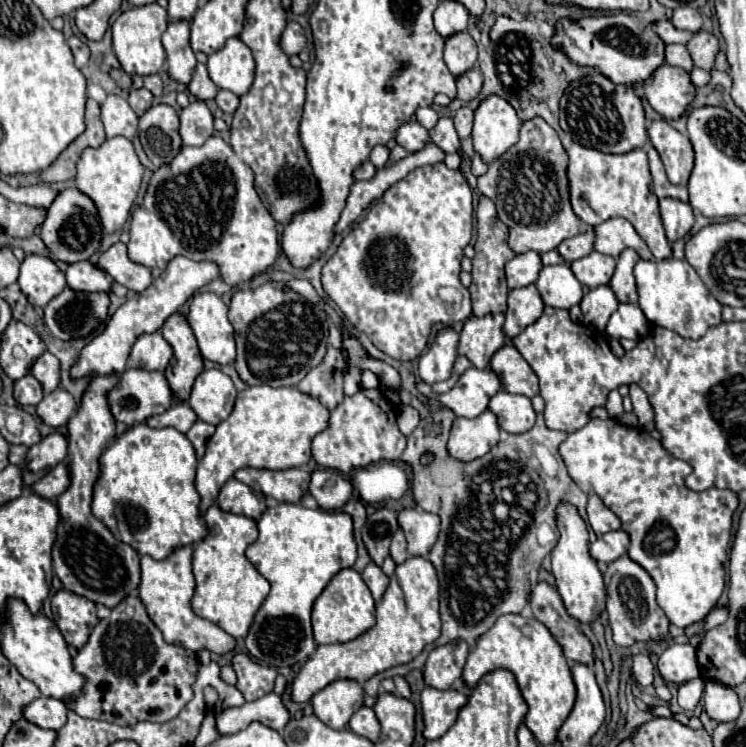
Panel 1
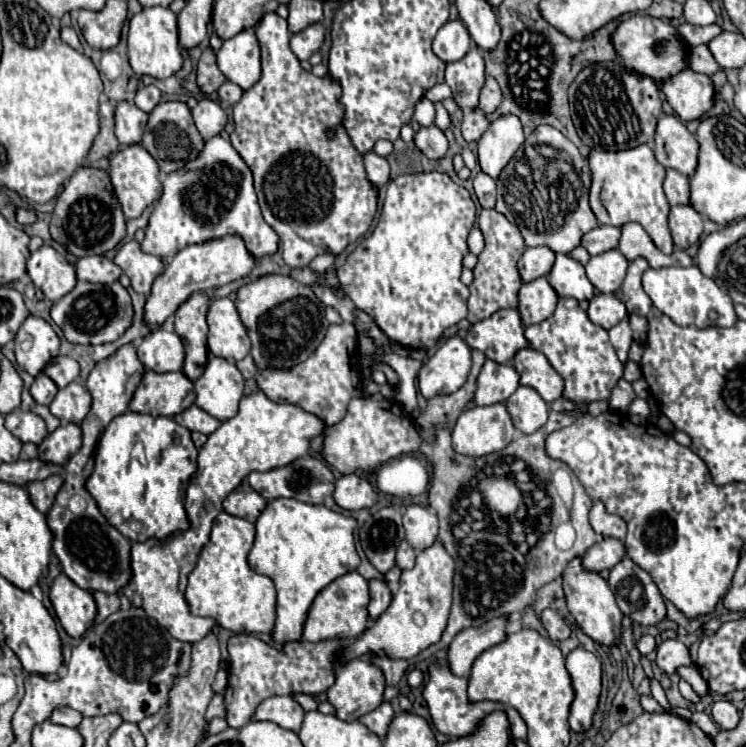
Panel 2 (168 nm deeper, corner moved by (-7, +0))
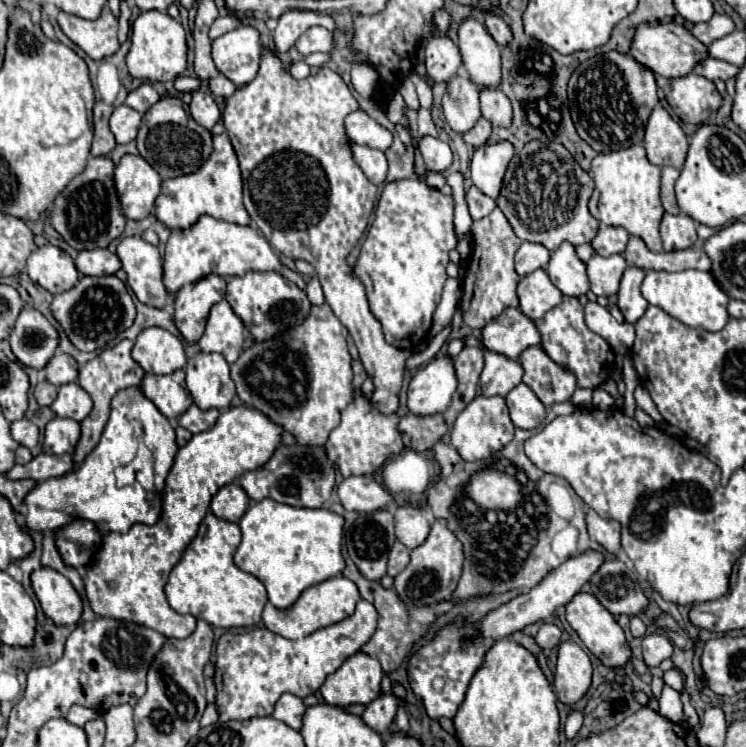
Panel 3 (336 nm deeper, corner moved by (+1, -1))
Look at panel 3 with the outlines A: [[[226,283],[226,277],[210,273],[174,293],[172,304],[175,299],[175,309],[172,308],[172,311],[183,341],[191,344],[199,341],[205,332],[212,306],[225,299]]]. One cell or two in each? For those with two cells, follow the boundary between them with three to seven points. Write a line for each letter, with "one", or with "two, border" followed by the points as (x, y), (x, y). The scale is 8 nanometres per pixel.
A: one

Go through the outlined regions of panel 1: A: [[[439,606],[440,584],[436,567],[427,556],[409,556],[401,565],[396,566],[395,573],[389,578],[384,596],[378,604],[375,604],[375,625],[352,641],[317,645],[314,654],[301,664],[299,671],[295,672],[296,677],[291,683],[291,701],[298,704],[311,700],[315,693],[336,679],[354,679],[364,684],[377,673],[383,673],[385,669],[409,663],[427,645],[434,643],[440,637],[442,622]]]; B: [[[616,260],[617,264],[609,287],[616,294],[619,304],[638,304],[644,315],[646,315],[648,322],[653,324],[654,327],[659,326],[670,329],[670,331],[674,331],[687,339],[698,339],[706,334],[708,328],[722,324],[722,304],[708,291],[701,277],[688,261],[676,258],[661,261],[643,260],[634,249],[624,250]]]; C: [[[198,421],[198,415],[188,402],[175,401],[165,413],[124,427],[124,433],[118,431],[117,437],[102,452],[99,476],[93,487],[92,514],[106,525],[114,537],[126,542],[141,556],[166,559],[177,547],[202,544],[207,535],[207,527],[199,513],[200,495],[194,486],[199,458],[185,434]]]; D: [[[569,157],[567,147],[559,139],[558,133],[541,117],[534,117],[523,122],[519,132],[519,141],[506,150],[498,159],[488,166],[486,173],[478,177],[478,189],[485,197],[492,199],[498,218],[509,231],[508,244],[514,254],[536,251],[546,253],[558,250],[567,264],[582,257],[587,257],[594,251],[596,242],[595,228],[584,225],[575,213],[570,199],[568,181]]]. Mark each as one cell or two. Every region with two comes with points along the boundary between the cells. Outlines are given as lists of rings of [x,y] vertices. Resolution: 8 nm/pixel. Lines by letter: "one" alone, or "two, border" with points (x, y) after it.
A: one
B: two, border (640, 258), (632, 269), (638, 296), (637, 303)
C: two, border (145, 421), (149, 426), (170, 426), (184, 433)
D: two, border (582, 226), (579, 232), (566, 238), (557, 249)

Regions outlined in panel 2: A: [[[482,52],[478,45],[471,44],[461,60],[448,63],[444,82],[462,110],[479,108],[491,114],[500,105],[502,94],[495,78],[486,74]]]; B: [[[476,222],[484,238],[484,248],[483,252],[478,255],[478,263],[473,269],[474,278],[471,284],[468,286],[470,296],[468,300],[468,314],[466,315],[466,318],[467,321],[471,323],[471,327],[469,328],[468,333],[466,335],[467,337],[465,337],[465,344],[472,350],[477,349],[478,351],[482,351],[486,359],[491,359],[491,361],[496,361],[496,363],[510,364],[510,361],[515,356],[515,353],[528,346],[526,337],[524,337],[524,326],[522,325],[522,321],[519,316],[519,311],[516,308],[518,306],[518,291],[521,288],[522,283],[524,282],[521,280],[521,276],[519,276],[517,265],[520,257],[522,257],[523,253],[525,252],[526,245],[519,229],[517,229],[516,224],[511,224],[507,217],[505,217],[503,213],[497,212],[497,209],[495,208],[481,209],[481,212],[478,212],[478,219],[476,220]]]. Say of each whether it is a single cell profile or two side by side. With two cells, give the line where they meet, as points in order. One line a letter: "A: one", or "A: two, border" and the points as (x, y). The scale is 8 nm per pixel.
A: two, border (487, 75), (478, 94), (478, 107)
B: two, border (515, 308), (501, 308), (487, 318), (477, 320), (471, 324)

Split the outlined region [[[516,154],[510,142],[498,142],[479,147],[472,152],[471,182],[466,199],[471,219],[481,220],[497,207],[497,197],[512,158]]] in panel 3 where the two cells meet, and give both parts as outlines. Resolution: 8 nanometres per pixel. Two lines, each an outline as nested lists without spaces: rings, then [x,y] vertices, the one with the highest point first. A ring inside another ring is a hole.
[[[498,142],[479,147],[472,152],[470,162],[471,182],[483,194],[497,201],[502,182],[512,158],[516,154],[510,142]]]
[[[474,185],[469,186],[469,189],[466,191],[466,199],[473,221],[481,220],[481,218],[488,216],[497,207],[496,200],[492,200],[489,196],[483,194]]]

